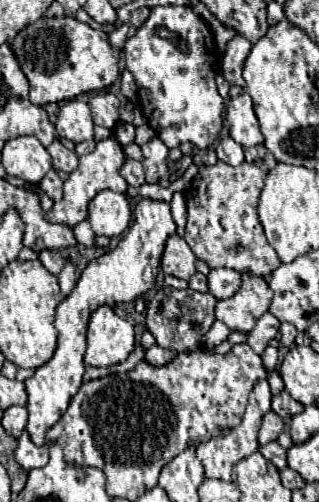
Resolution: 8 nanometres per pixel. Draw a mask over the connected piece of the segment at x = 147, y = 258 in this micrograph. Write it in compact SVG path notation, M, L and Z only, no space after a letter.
M141 200L135 206L135 224L127 232L127 236L117 244L115 250L105 256L93 260L81 274L73 292L59 304L55 316L55 328L59 332L57 350L49 362L39 366L33 378L25 380L25 388L29 394L27 410L29 422L27 432L33 444L43 446L47 442L47 430L57 424L57 420L65 414L71 398L81 388L83 378L83 354L85 354L85 332L89 316L95 308L103 304L131 302L153 288L155 276L159 272L159 260L163 254L163 246L171 234L175 234L175 222L171 218L171 210L167 202L157 200Z

